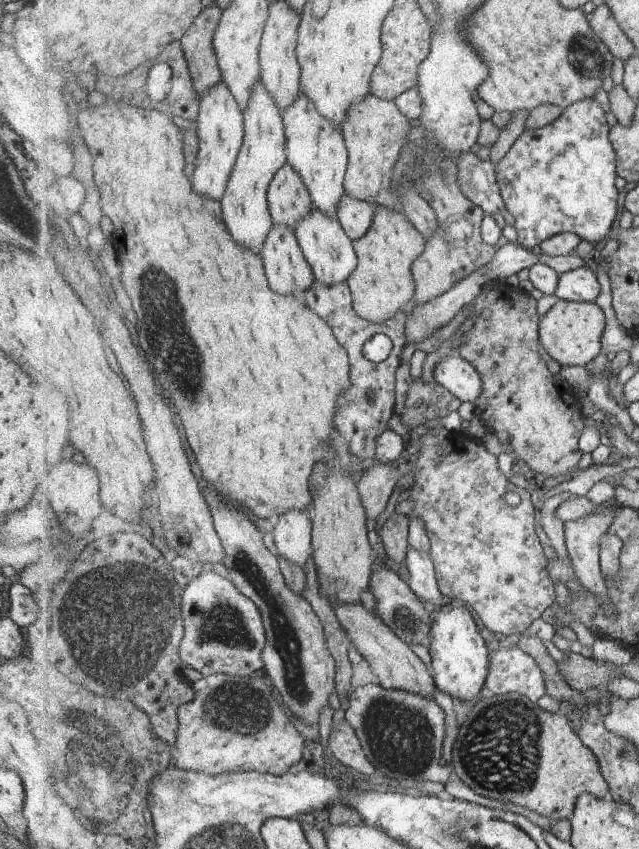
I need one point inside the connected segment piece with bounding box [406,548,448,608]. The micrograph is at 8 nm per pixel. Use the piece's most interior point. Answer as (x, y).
(423, 581)

